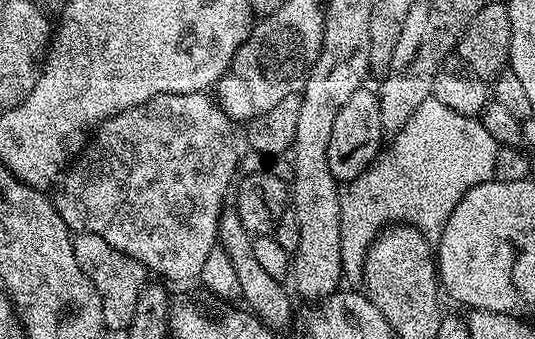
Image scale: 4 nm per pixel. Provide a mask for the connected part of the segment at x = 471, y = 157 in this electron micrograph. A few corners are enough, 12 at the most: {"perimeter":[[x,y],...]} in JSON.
{"perimeter":[[422,100],[340,196],[343,277],[381,230],[443,232],[499,144]]}

